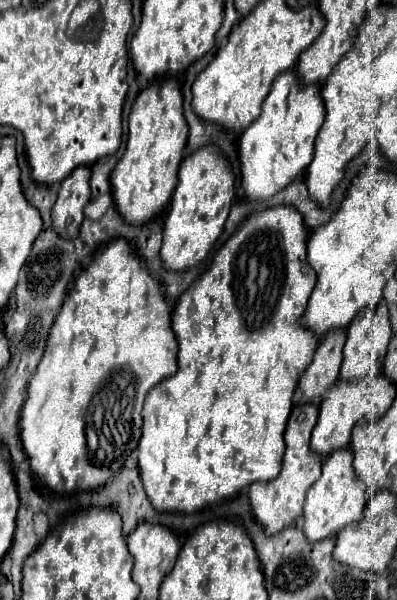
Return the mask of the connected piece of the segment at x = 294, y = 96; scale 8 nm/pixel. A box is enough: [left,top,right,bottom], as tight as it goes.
[240,72,324,200]

